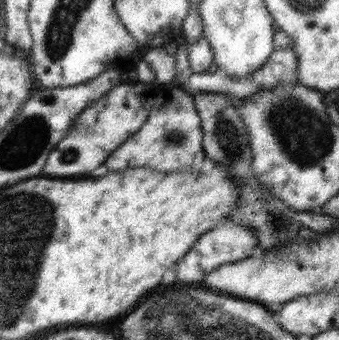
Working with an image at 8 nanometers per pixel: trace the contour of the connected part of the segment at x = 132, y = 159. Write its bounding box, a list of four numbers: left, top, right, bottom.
[104,83,203,172]

